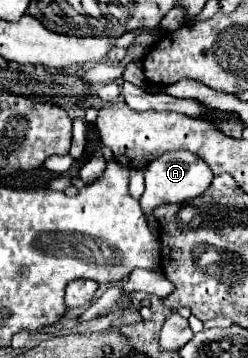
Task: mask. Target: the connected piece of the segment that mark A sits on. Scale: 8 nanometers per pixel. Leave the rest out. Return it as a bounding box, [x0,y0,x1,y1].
[141,151,213,215]

